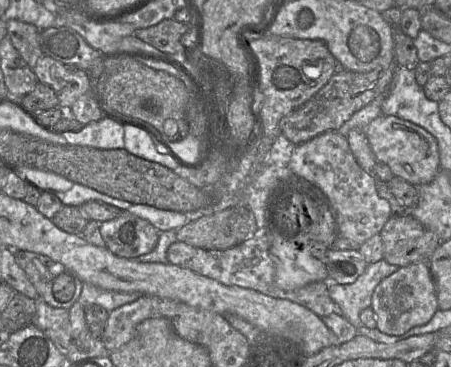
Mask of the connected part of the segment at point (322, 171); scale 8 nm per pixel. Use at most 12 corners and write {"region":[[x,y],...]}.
{"region":[[338,131],[296,144],[291,173],[321,190],[334,233],[361,245],[392,216]]}

